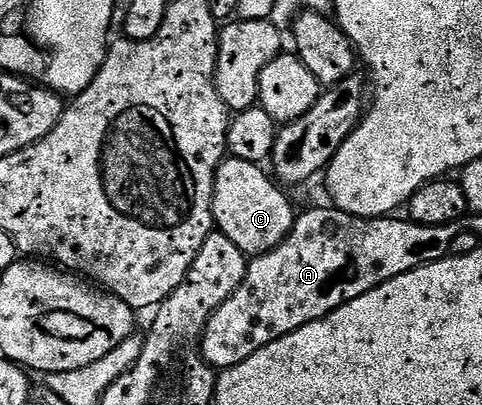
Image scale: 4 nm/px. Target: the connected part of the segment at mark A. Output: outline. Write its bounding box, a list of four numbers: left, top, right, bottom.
[202,205,462,369]

